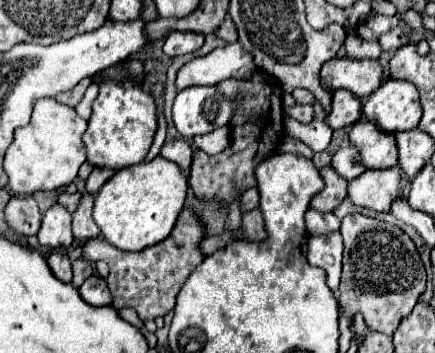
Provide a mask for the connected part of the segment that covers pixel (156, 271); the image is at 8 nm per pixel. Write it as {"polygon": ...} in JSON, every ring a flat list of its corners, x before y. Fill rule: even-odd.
{"polygon":[[183,209,179,221,175,223,173,233,161,243,151,245,143,251,121,251,111,243,107,243,105,239,95,237,83,243,83,259,93,263,103,259,109,265,111,275,107,277,107,285,115,309,133,307,143,321,149,321,155,317,163,317,175,307,177,293,181,291,189,273,203,261,203,255,197,249,201,239,203,239,201,223,189,209]]}

